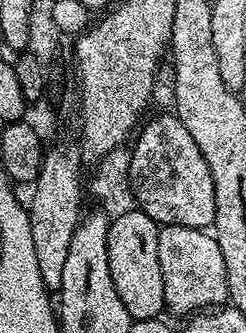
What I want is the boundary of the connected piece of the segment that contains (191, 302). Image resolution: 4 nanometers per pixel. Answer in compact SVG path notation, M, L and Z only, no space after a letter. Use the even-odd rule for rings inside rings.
M163 226L158 232L158 251L160 272L164 275L164 300L169 313L193 316L227 305L230 297L228 276L220 244L213 233L187 226Z

